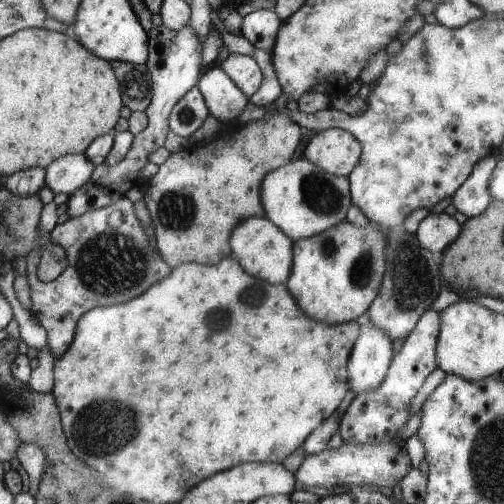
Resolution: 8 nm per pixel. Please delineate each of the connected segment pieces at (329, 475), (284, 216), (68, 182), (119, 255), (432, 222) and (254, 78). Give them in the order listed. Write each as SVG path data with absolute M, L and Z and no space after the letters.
M343 443L339 448L327 447L322 452L306 456L293 475L295 481L305 488L320 487L331 490L335 486L352 487L366 483L393 488L412 468L410 455L403 444L366 446L365 444Z
M308 159L291 163L272 171L264 180L264 208L268 208L268 220L272 221L293 241L307 239L346 219L351 202L351 184L348 178L326 172Z
M84 153L61 156L47 168L47 186L55 194L64 192L70 197L74 190L90 180L94 168Z
M126 196L116 200L110 206L87 211L86 215L57 224L49 235L54 244L60 244L67 251L70 266L64 270L62 275L48 282L41 281L39 275L36 276L36 262L30 264L29 253L25 258L28 260L27 278L31 290L32 307L30 311L46 329L47 346L55 359L60 358L68 350L76 332L78 319L82 314L99 306L110 306L110 304L120 304L120 302L132 300L138 294L142 294L150 284L171 274L171 265L165 260L160 260L160 254L148 244L148 240L151 238L146 238L146 234L140 226L140 220L134 214L134 203L130 202Z
M430 213L419 224L416 232L422 248L430 252L442 253L460 234L460 225L452 215L447 213Z
M230 53L220 65L247 97L254 95L262 86L263 70L254 58L240 53Z

